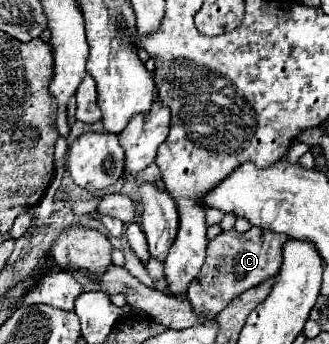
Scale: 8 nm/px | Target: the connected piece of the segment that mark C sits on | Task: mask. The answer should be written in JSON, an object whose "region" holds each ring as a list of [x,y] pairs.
{"region":[[[251,227],[247,233],[237,233],[235,229],[223,231],[213,241],[209,241],[205,265],[201,267],[201,273],[191,283],[187,293],[189,303],[193,305],[193,309],[197,309],[197,313],[201,313],[203,321],[211,321],[219,311],[227,307],[227,303],[231,303],[243,291],[257,287],[269,277],[275,277],[281,269],[281,247],[285,241],[285,235],[261,227]]]}

